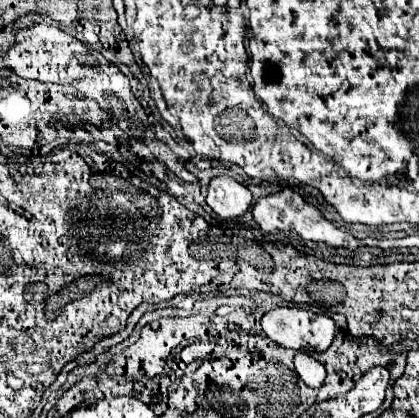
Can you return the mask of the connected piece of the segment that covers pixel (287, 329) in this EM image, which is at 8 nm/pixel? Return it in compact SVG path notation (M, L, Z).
M277 307L263 315L261 327L269 339L285 349L323 353L335 337L335 321L297 307Z

